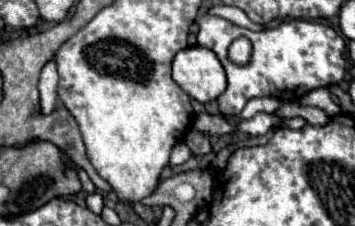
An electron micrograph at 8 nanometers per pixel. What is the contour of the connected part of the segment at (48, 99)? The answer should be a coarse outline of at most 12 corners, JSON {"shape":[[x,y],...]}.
{"shape":[[50,61],[40,75],[42,113],[58,103],[58,73]]}

